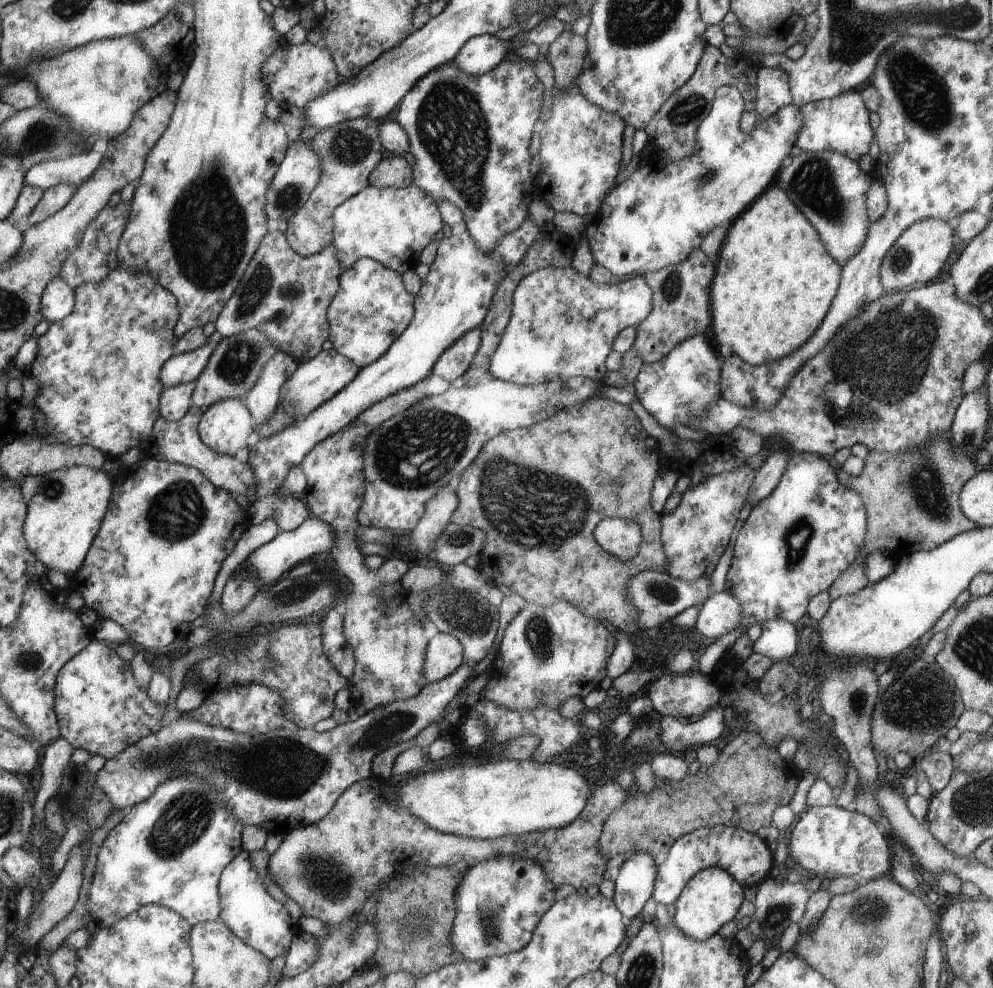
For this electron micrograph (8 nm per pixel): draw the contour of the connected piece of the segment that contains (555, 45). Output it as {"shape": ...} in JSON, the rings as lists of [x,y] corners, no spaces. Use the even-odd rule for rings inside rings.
{"shape":[[[564,31],[549,46],[545,60],[553,68],[555,88],[558,91],[566,91],[575,84],[584,70],[588,50],[585,37],[574,31]]]}

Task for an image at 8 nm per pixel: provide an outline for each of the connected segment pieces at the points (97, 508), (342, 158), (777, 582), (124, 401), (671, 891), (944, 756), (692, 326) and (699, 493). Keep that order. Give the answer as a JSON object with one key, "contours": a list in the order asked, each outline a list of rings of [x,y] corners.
{"contours":[[[[91,466],[56,469],[43,476],[42,485],[30,502],[29,514],[24,524],[24,535],[29,549],[35,554],[35,557],[42,561],[45,571],[52,568],[64,574],[66,572],[75,574],[81,568],[108,510],[112,496],[113,479],[114,477],[104,469],[95,469]]],[[[368,117],[350,119],[332,125],[328,130],[323,129],[314,140],[310,140],[321,156],[322,178],[305,205],[287,220],[285,234],[298,254],[309,257],[333,244],[334,210],[368,186],[368,176],[383,159],[379,124],[378,120]]],[[[806,452],[790,454],[786,472],[782,474],[778,486],[768,498],[760,500],[751,509],[734,542],[734,556],[726,577],[725,591],[736,596],[742,604],[740,624],[736,630],[724,634],[705,649],[697,662],[698,671],[711,674],[724,651],[732,647],[749,626],[761,625],[772,619],[784,619],[795,625],[796,620],[806,614],[808,602],[817,594],[827,591],[834,580],[857,560],[868,528],[866,508],[863,508],[858,492],[840,484],[839,474],[839,470],[825,458]]],[[[118,266],[108,277],[101,281],[88,281],[82,285],[78,285],[75,289],[76,306],[72,314],[69,314],[62,321],[53,322],[49,330],[39,337],[38,358],[35,363],[27,369],[27,374],[32,375],[41,384],[39,395],[36,397],[34,404],[43,410],[43,413],[49,418],[45,429],[47,430],[46,439],[52,444],[67,444],[72,446],[88,445],[96,450],[102,451],[106,458],[118,459],[122,454],[134,448],[140,447],[142,440],[151,439],[153,434],[153,426],[157,422],[157,418],[161,416],[160,398],[164,392],[164,384],[161,382],[160,374],[166,361],[172,357],[172,348],[174,346],[173,328],[179,321],[180,310],[176,297],[170,294],[159,282],[154,280],[153,275],[132,271],[131,269]]],[[[722,825],[702,827],[678,838],[673,846],[670,846],[666,860],[661,863],[658,870],[653,897],[658,904],[665,906],[675,903],[681,896],[682,890],[689,884],[690,878],[712,866],[729,871],[746,888],[757,887],[770,872],[772,864],[774,864],[772,850],[756,833]]],[[[930,749],[918,760],[918,767],[926,774],[935,793],[944,790],[953,773],[953,756],[938,749]]],[[[700,248],[693,250],[680,265],[668,265],[657,272],[646,274],[654,294],[653,310],[636,327],[637,337],[633,344],[644,363],[660,361],[682,341],[704,333],[710,324],[711,285],[714,277],[714,264]]],[[[750,466],[734,468],[732,472],[705,477],[698,486],[686,490],[681,502],[672,512],[662,515],[662,542],[665,544],[666,558],[670,560],[670,568],[666,573],[684,582],[694,582],[700,577],[710,577],[718,560],[728,546],[728,538],[734,524],[738,522],[738,514],[742,504],[750,495],[757,471]]]]}

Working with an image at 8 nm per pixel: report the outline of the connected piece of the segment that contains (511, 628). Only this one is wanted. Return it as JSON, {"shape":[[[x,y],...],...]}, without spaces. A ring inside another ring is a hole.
{"shape":[[[556,601],[547,607],[527,602],[504,631],[497,651],[497,657],[500,657],[498,674],[486,683],[482,698],[521,715],[533,713],[542,704],[547,704],[549,709],[559,712],[559,702],[570,696],[578,696],[583,701],[590,692],[600,688],[600,682],[606,678],[606,662],[609,662],[610,654],[613,654],[614,644],[614,636],[606,626],[602,628],[600,620],[590,618],[568,601]],[[540,684],[548,684],[554,690],[554,694],[548,699],[539,700],[534,692]]]}

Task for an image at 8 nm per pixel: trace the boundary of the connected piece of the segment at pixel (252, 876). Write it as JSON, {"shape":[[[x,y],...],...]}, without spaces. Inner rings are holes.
{"shape":[[[242,850],[221,872],[220,895],[222,913],[219,919],[237,937],[271,961],[287,954],[296,935],[292,932],[290,913],[266,891],[263,875],[255,869],[248,851]]]}

